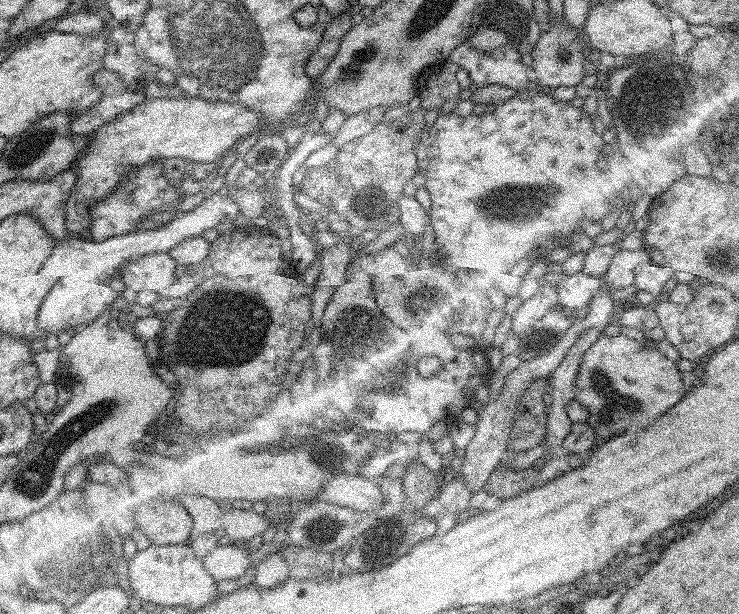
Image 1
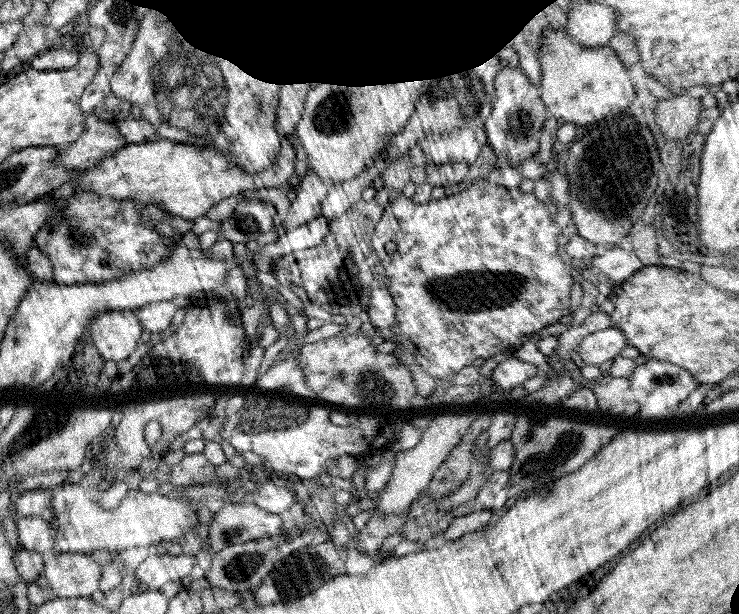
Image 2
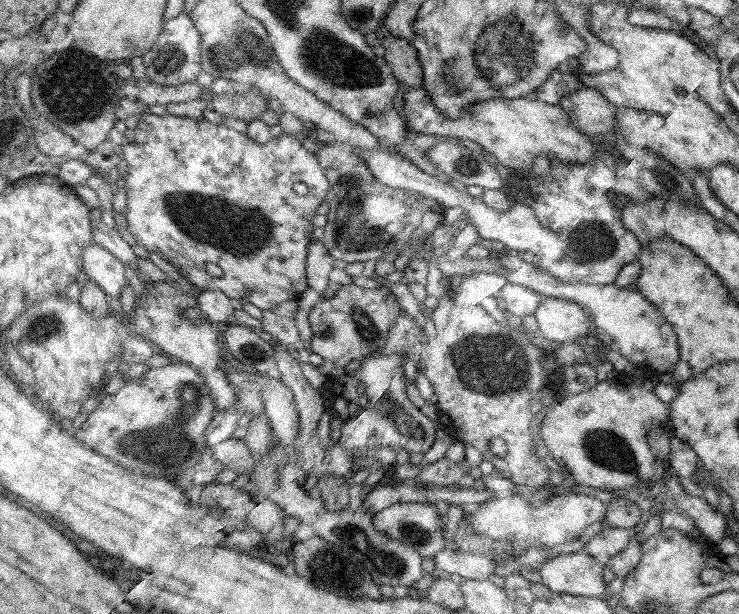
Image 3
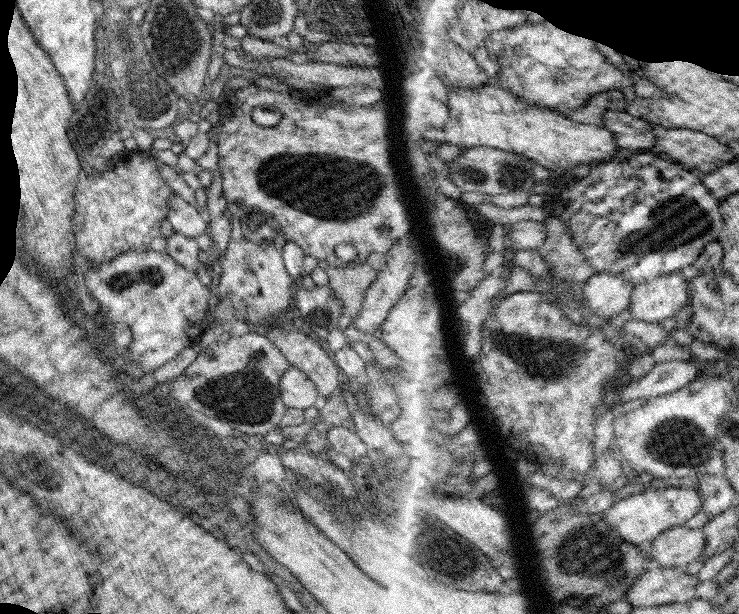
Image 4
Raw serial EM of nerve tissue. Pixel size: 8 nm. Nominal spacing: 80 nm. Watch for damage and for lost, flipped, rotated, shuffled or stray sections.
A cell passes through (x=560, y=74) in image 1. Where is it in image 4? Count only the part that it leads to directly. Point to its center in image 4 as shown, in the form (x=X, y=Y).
(x=271, y=14)

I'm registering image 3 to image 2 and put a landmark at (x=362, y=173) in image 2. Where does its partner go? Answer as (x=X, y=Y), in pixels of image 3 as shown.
(x=335, y=120)

